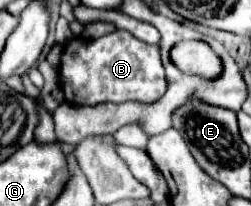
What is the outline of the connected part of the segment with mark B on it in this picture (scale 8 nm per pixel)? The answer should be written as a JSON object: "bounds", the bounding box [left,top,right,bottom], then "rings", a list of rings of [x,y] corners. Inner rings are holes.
{"bounds":[61,31,167,105],"rings":[[[113,31],[109,35],[103,35],[99,39],[71,39],[63,47],[61,55],[61,89],[65,93],[67,103],[77,103],[77,105],[97,105],[97,103],[123,103],[129,99],[135,101],[157,101],[165,91],[167,91],[167,81],[165,81],[165,71],[161,65],[159,57],[159,47],[147,45],[133,37],[129,31]]]}

